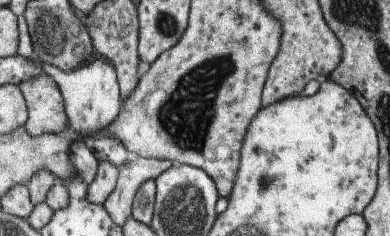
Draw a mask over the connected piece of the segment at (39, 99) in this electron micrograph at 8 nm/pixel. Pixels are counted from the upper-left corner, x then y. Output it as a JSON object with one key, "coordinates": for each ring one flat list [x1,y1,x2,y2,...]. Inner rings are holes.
{"coordinates":[[42,72,37,77,19,83,18,87,28,109,28,119,24,127,29,135,36,137,42,134,59,134,69,128,65,101,53,77]]}

